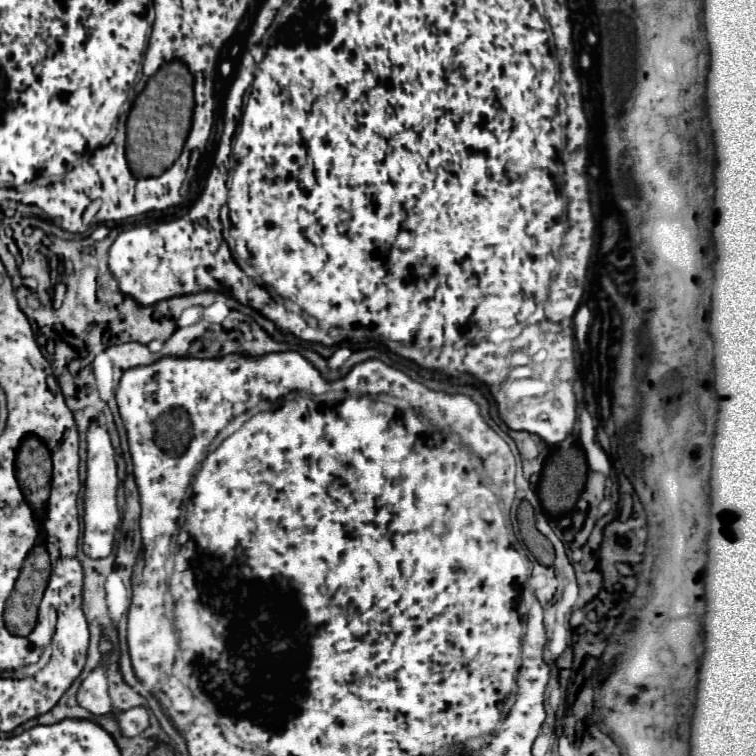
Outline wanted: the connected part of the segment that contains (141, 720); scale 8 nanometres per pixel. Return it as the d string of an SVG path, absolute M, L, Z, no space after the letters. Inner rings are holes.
M145 706L131 708L119 716L119 726L125 736L137 736L149 726L149 710Z

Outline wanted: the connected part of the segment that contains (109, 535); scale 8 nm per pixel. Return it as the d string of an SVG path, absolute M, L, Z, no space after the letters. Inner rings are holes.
M93 422L87 436L87 480L85 480L85 516L83 516L83 552L89 558L107 558L113 550L113 538L119 526L117 506L117 464L113 456L113 446L107 430Z

